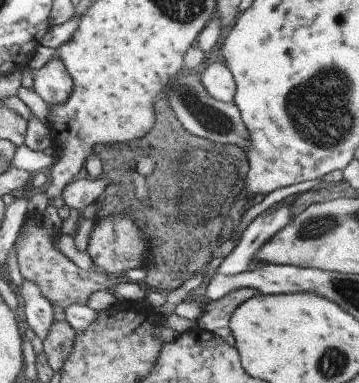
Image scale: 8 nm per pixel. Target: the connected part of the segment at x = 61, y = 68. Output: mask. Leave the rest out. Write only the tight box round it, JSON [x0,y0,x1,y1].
[33,58,74,106]

